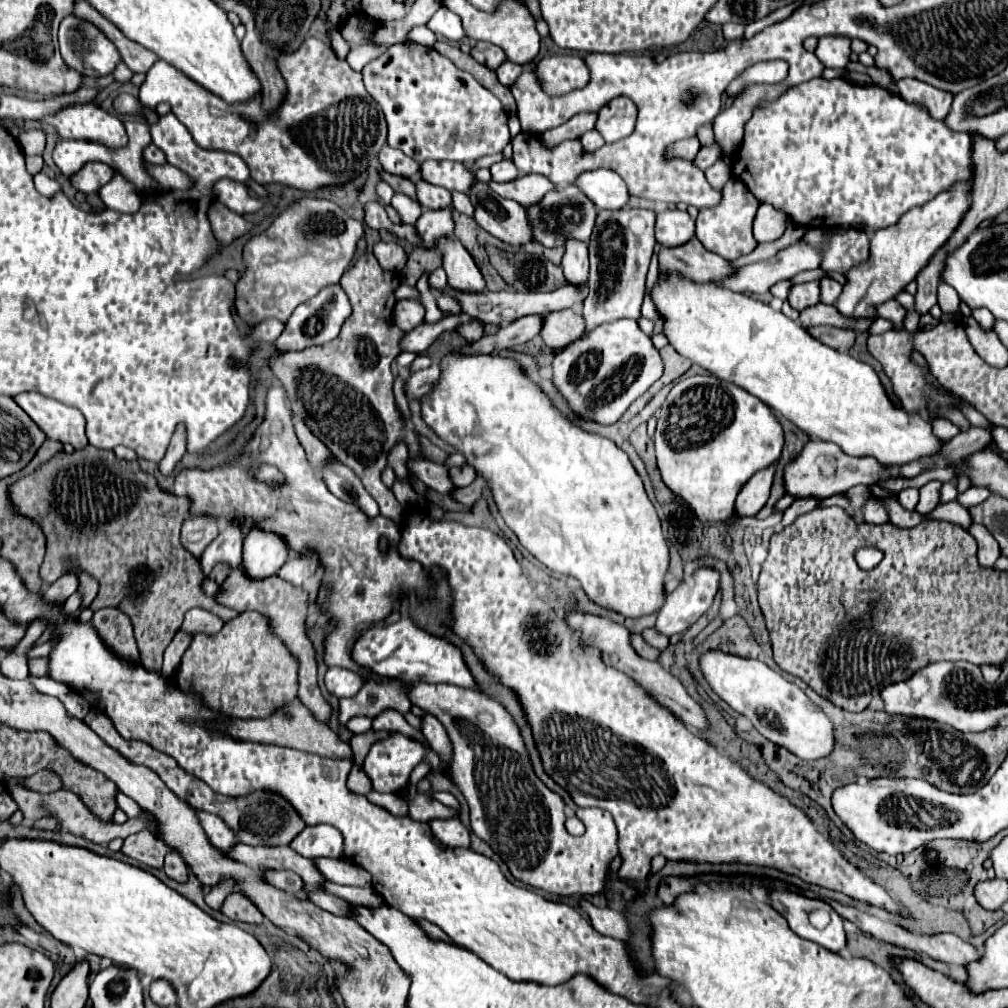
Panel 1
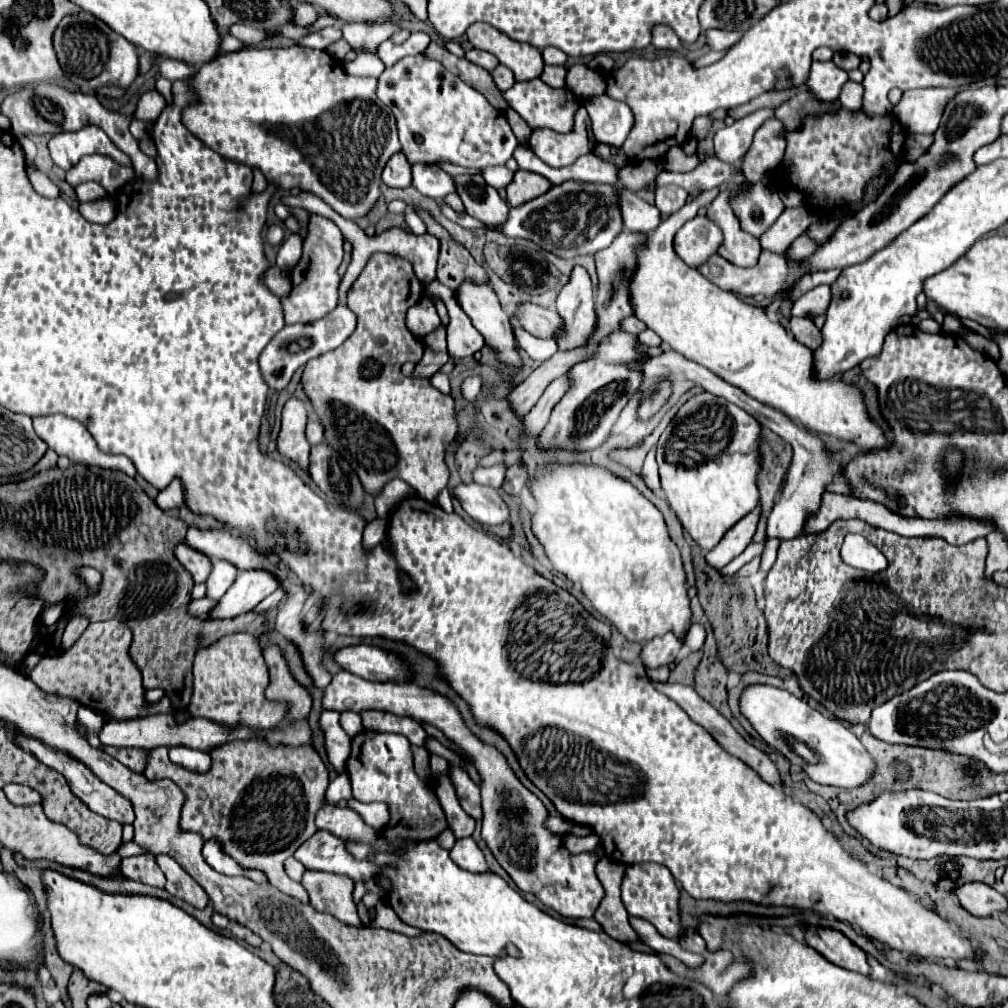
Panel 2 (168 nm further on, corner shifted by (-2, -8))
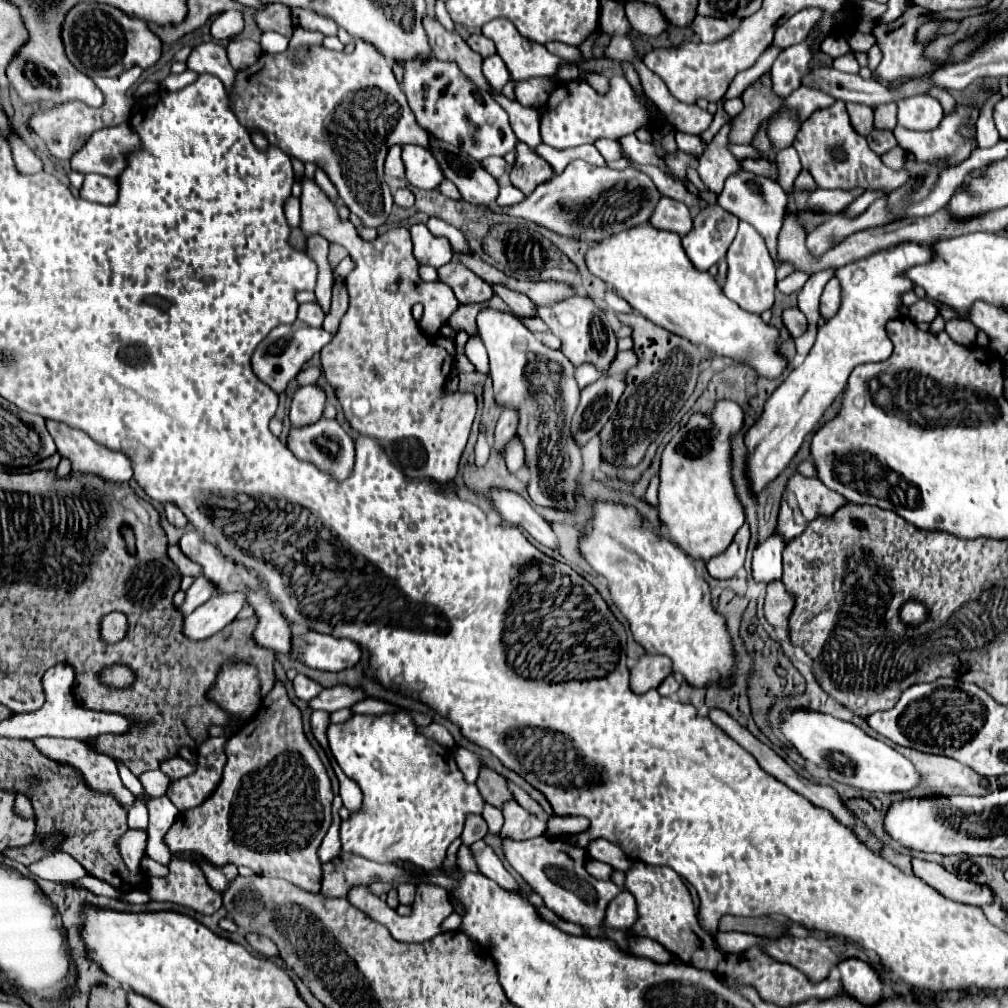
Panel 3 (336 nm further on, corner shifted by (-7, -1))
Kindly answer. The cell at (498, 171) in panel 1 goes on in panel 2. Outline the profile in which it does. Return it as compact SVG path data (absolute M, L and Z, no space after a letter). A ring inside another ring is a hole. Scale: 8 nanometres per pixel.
M488 167L482 171L482 175L484 175L486 183L494 189L502 189L508 183L512 183L512 179L514 179L514 173L506 167Z

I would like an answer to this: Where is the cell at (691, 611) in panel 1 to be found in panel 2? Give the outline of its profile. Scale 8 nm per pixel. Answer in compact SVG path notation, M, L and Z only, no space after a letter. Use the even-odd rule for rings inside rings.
M670 631L666 635L662 635L662 637L654 637L654 639L646 641L640 659L642 659L642 663L646 667L668 665L668 663L672 663L676 659L682 645L684 645L684 641L680 641L680 637Z

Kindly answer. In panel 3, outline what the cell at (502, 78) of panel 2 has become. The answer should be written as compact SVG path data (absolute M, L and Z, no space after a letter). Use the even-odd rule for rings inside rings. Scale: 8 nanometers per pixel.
M497 54L487 56L483 60L483 76L489 80L489 84L495 90L501 90L511 80L511 76L509 76L509 72L505 68L505 62Z

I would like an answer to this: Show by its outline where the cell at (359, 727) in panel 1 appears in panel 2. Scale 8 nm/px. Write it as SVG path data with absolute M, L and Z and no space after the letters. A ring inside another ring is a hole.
M344 711L344 713L340 715L340 723L342 723L344 731L346 731L350 737L354 737L354 735L358 735L358 733L364 731L364 729L362 729L362 719L360 719L360 715L354 713L354 711Z

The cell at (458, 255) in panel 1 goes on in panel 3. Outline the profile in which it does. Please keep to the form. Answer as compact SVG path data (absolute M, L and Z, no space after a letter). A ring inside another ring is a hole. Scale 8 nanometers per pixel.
M485 310L477 318L477 326L479 326L479 336L489 354L495 402L501 408L513 408L519 414L519 424L517 424L515 436L521 440L521 444L525 448L525 466L531 470L531 478L527 482L529 498L533 500L533 504L549 508L549 504L557 504L557 500L561 500L561 496L553 496L553 492L549 492L547 488L541 488L541 480L537 480L537 452L541 450L541 412L537 412L537 400L533 400L533 392L529 392L529 376L531 376L531 370L541 368L541 364L547 364L547 362L561 364L561 368L563 368L561 380L565 380L565 422L569 424L569 420L573 418L573 414L579 406L579 388L577 388L577 382L573 380L573 366L559 350L545 346L515 316Z

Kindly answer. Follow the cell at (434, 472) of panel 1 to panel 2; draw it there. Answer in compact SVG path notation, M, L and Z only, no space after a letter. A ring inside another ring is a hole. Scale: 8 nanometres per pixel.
M458 485L454 487L454 497L460 501L462 509L482 525L498 525L508 521L508 509L494 487L486 485Z

